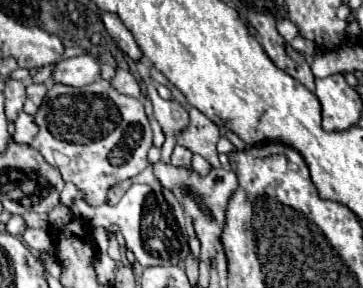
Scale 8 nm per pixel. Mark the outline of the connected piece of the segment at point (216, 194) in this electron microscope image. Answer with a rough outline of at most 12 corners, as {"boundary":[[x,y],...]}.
{"boundary":[[166,163],[154,175],[192,217],[200,257],[216,257],[214,241],[236,175],[212,169],[206,177]]}

